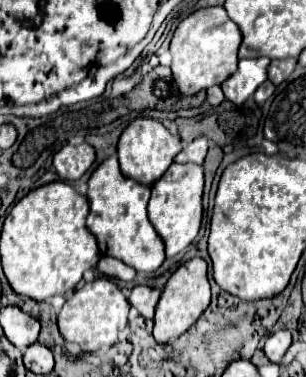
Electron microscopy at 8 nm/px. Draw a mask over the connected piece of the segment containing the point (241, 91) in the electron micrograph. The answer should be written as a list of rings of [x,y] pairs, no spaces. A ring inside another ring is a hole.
[[[269,57],[241,59],[237,73],[221,83],[225,99],[229,99],[235,105],[243,105],[255,93],[255,89],[263,81],[267,81],[267,67],[269,67]]]

